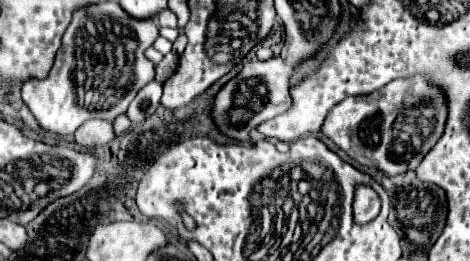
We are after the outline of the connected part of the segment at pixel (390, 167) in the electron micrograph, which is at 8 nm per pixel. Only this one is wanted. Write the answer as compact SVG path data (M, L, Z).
M420 75L390 83L378 93L348 97L334 105L322 123L322 133L360 165L374 167L388 177L416 169L440 139L446 123L444 97Z

